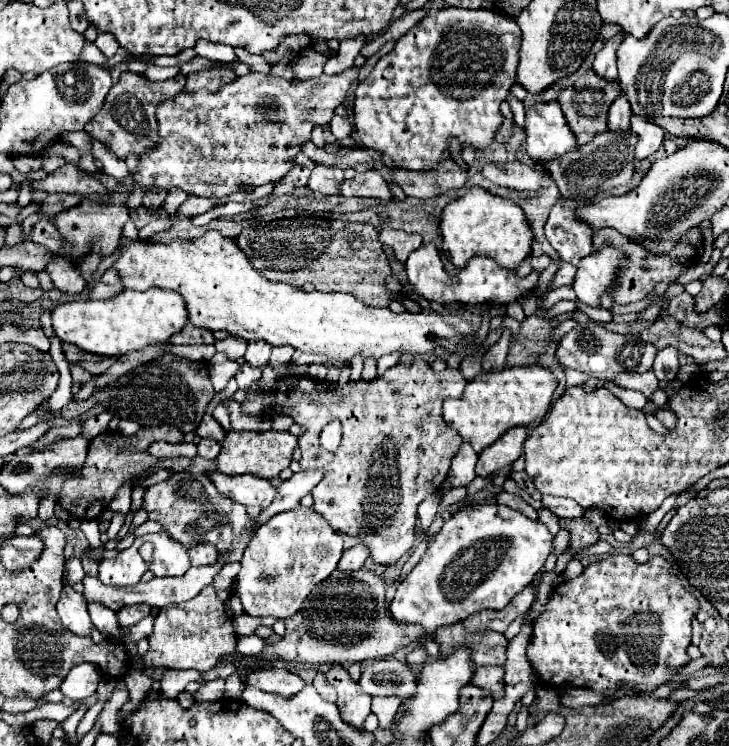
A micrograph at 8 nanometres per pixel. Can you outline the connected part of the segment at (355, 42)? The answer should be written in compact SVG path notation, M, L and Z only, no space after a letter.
M355 36L355 38L347 38L347 40L339 42L337 58L325 64L325 74L337 74L337 72L343 72L343 70L351 68L355 56L361 52L365 42L367 42L365 36Z

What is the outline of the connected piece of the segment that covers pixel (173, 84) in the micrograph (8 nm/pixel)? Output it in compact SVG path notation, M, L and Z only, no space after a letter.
M123 72L119 82L113 84L111 92L105 98L103 108L95 116L93 122L85 124L87 132L93 132L93 136L101 142L105 142L117 158L125 160L131 152L141 154L143 148L155 144L157 136L157 120L155 120L155 104L159 100L167 100L175 96L175 92L181 92L185 88L185 76L177 74L175 78L163 80L163 82L151 82L143 74L133 74L133 72Z

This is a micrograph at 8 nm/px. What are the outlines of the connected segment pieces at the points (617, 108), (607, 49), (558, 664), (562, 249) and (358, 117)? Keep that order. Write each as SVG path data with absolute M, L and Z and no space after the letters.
M621 92L621 96L611 104L609 108L609 130L627 130L631 122L631 104L627 96Z
M619 32L613 38L603 42L603 48L595 54L595 62L593 62L593 70L607 78L607 80L617 80L617 48L623 42L627 34Z
M609 554L589 564L581 576L561 580L547 602L547 610L535 620L533 636L527 646L527 658L541 684L547 686L587 686L607 696L617 690L653 690L671 680L679 666L687 664L687 648L691 644L691 622L699 612L699 600L691 596L679 578L671 572L671 564L663 556L653 556L645 564L637 564L627 554Z
M563 198L551 210L551 216L545 224L545 236L557 250L559 258L573 266L577 266L581 258L593 252L593 228L577 218L577 208L565 208Z
M443 8L433 16L425 16L417 26L413 26L405 36L401 36L395 42L395 48L381 56L379 62L373 66L371 74L367 76L365 82L361 82L355 90L355 104L353 104L353 126L355 132L361 140L363 146L371 148L371 150L379 150L385 152L395 166L399 168L409 168L409 170L429 170L435 168L437 162L441 160L441 156L447 152L447 138L449 136L457 136L461 144L471 144L473 148L487 148L497 132L497 128L501 126L501 112L499 112L499 104L505 100L505 96L509 94L511 84L515 82L515 68L519 62L519 44L521 44L521 30L515 24L513 18L505 18L501 14L495 14L491 10L467 10L467 8Z

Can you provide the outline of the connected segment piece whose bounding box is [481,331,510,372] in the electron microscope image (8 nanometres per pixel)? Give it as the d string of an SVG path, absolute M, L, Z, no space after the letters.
M504 331L500 339L489 348L482 360L482 370L500 370L504 368L505 360L510 346L510 332Z

